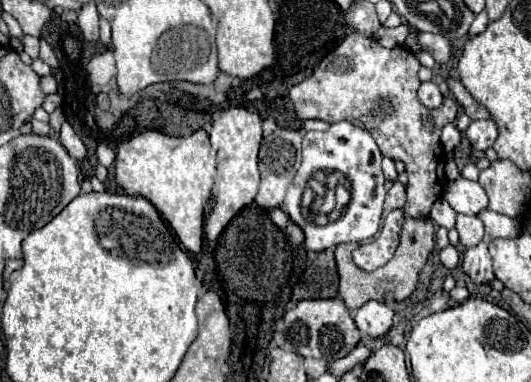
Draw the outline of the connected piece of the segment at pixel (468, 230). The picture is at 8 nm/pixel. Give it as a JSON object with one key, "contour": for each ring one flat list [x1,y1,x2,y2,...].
{"contour":[[458,216,458,222,456,222,456,230,460,234,460,242,464,246,472,246,472,238,480,236,482,228,480,228,480,218,478,216]]}

